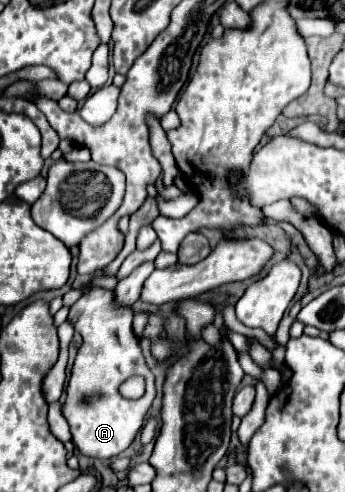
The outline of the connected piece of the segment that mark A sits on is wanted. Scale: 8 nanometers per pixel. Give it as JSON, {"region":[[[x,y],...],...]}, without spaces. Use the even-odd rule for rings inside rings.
{"region":[[[90,289],[70,307],[70,321],[84,343],[72,367],[62,415],[70,425],[72,443],[82,455],[92,459],[112,459],[126,451],[142,429],[156,395],[154,375],[144,361],[140,341],[132,329],[132,313],[132,309],[116,309],[116,301],[112,301],[112,291],[108,289]],[[132,375],[146,379],[146,393],[136,401],[128,401],[118,393],[120,383]]]}

